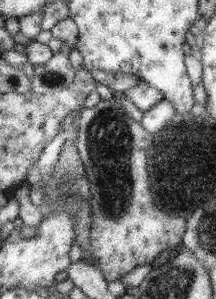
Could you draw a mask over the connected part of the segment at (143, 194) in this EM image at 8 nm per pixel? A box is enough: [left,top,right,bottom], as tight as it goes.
[75,98,186,282]

